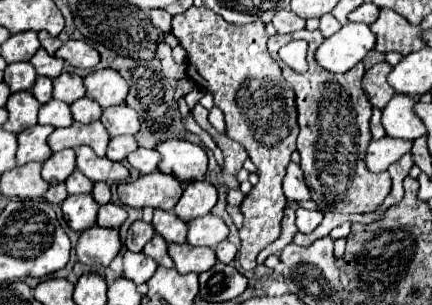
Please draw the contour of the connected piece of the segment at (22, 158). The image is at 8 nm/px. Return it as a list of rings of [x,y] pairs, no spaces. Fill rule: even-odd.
[[[34,125],[18,135],[18,153],[16,153],[16,165],[26,165],[30,161],[42,163],[52,155],[52,149],[48,147],[48,135],[54,131],[50,125]]]

